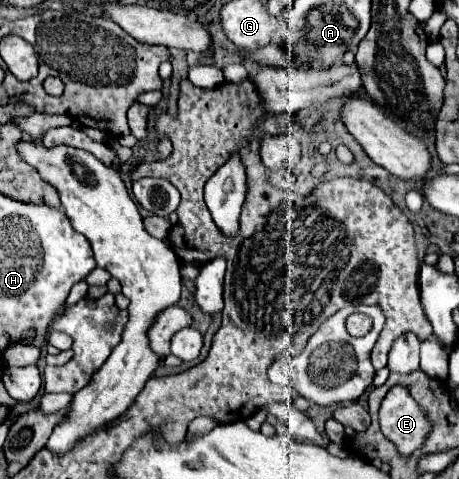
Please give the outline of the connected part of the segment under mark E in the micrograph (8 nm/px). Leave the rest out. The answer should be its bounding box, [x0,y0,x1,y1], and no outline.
[379,385,431,457]

